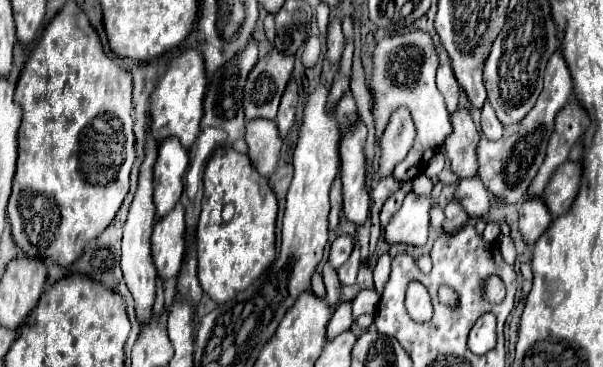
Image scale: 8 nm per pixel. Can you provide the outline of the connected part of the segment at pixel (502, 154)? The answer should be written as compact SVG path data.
M556 51L550 57L550 63L546 67L544 91L538 97L536 105L532 107L530 115L526 115L526 119L522 119L522 123L518 123L514 127L506 127L504 137L498 141L480 139L480 143L478 143L478 177L482 179L484 187L490 193L500 195L506 201L506 205L512 205L526 197L526 189L544 161L546 145L554 131L554 119L556 119L558 111L570 99L572 99L572 77L570 77L566 61L562 59L562 53Z

